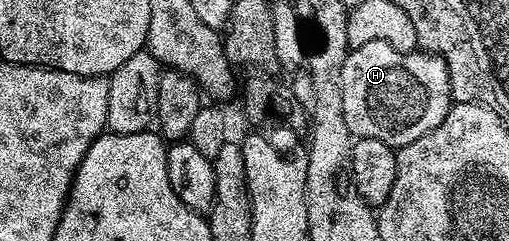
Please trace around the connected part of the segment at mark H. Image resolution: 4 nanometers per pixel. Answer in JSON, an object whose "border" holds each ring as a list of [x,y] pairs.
{"border":[[[370,41],[367,45],[351,48],[346,65],[342,65],[342,113],[346,113],[346,125],[356,139],[382,141],[394,149],[405,147],[410,141],[418,141],[418,137],[430,133],[430,129],[442,125],[453,106],[448,66],[439,55],[420,49],[405,53],[386,45],[386,41]]]}

